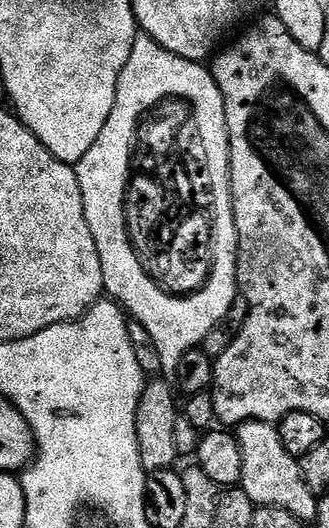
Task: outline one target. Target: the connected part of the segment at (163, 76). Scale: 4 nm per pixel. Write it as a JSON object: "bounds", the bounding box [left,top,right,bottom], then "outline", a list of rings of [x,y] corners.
{"bounds":[75,34,240,370],"outline":[[[146,34],[136,39],[129,54],[129,62],[125,62],[125,70],[121,70],[112,113],[109,114],[100,137],[93,142],[93,146],[79,160],[75,169],[85,205],[85,218],[93,234],[93,242],[97,242],[97,258],[101,258],[103,291],[108,297],[111,295],[113,299],[123,303],[124,310],[131,315],[130,319],[134,323],[149,330],[151,344],[157,346],[157,354],[161,354],[164,369],[174,370],[186,352],[200,347],[204,338],[218,324],[223,323],[225,313],[240,295],[237,278],[239,239],[237,222],[231,219],[230,207],[219,208],[222,221],[216,225],[215,276],[211,280],[211,288],[207,288],[203,296],[195,296],[195,300],[167,300],[167,296],[163,296],[163,292],[155,292],[155,288],[147,284],[147,276],[139,272],[139,263],[132,255],[131,248],[128,248],[127,236],[124,235],[123,179],[128,178],[127,167],[135,116],[140,115],[143,108],[151,104],[151,100],[159,100],[159,96],[167,96],[167,92],[183,92],[183,96],[191,96],[191,100],[195,100],[195,108],[199,108],[199,128],[203,128],[203,133],[207,135],[215,184],[221,190],[230,189],[231,147],[225,122],[225,102],[221,98],[217,82],[211,76],[210,67],[165,50]]]}

